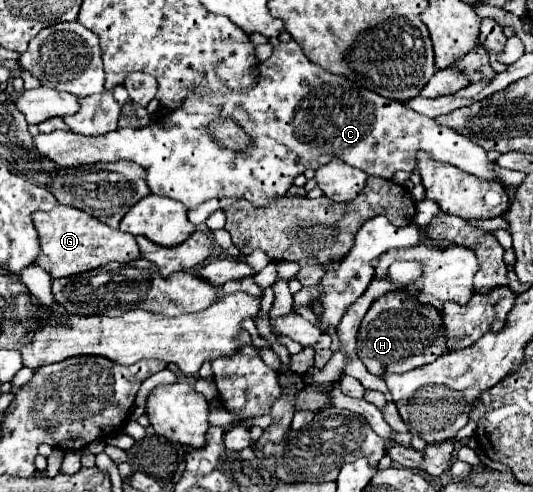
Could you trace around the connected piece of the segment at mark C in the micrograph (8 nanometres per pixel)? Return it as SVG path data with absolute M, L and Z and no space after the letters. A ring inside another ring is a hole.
M295 40L279 42L269 60L259 64L259 84L243 94L213 94L213 96L189 96L183 106L167 116L151 122L145 128L119 128L115 132L107 132L105 136L79 136L73 132L55 130L53 134L35 136L35 148L65 168L77 168L95 162L117 162L129 160L145 168L147 184L153 194L167 196L179 200L187 208L195 208L209 198L243 198L251 202L255 208L263 208L275 198L285 196L285 192L293 186L295 176L303 174L307 168L317 170L333 158L341 158L349 166L363 170L369 176L391 178L397 170L413 172L417 166L417 152L425 150L439 162L449 162L469 174L477 174L479 178L499 180L491 170L491 162L487 152L473 144L471 140L455 134L455 130L441 126L435 118L427 118L423 114L413 112L401 102L391 102L347 78L331 74L321 66L315 66L307 60L301 46ZM213 120L233 120L239 128L249 136L251 146L245 152L225 150L213 140L209 132L209 124Z

